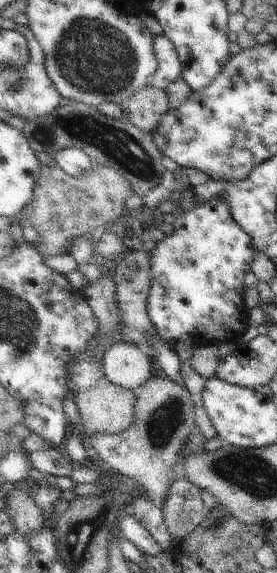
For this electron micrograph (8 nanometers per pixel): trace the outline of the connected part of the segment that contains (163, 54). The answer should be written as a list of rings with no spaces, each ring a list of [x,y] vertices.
[[[166,34],[157,37],[158,70],[150,77],[150,85],[168,91],[183,76],[184,63],[174,41]]]

